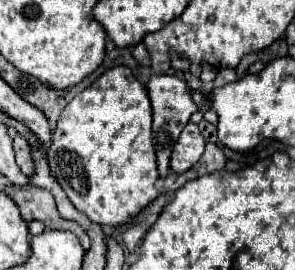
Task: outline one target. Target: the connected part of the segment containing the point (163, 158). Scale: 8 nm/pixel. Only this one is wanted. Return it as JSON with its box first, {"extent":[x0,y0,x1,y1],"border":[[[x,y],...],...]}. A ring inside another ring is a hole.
{"extent":[146,76,198,178],"border":[[[152,76],[150,82],[146,84],[148,96],[152,102],[152,112],[154,112],[154,126],[152,126],[152,136],[154,136],[154,148],[156,148],[156,160],[158,160],[158,174],[164,178],[170,170],[170,154],[172,148],[182,132],[182,128],[188,124],[188,118],[198,110],[198,106],[190,98],[190,88],[186,86],[184,80],[176,76]]]}

